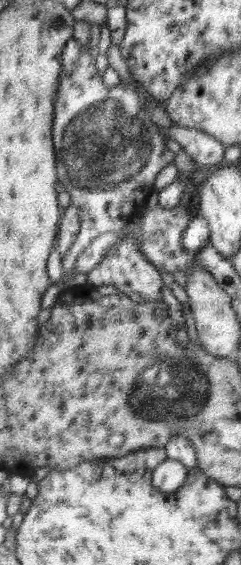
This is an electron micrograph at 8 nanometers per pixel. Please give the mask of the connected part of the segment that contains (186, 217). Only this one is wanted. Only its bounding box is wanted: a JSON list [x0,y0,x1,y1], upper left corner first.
[135,203,191,273]

